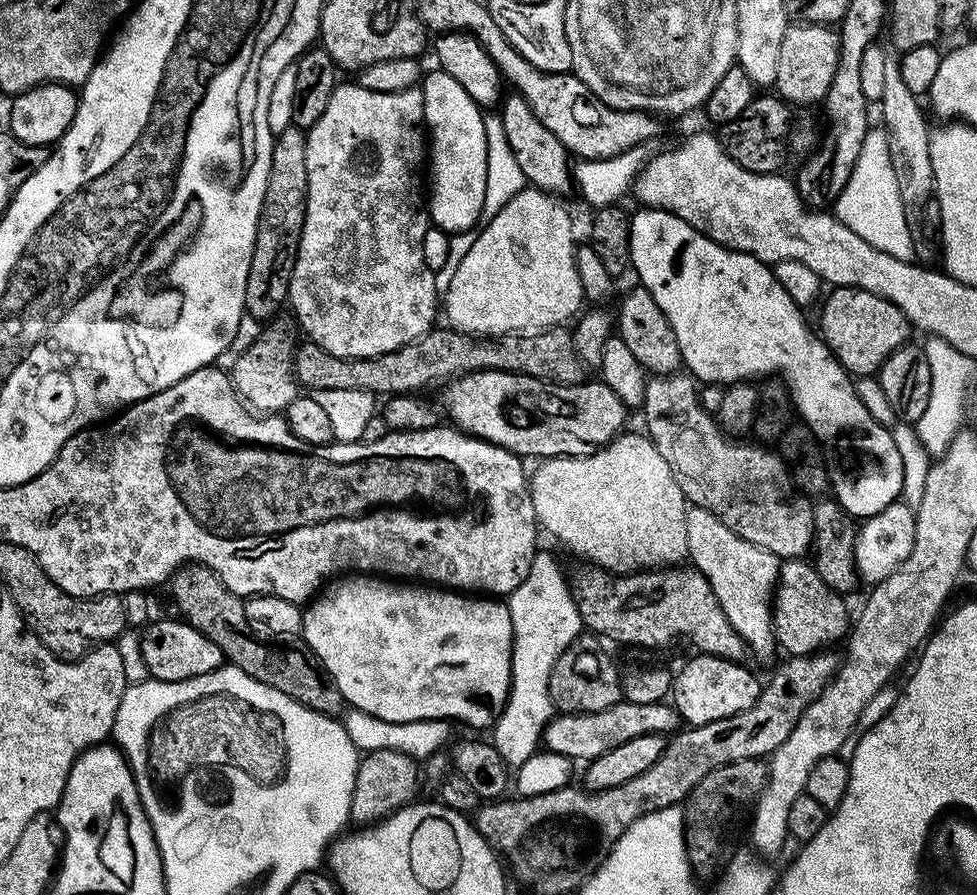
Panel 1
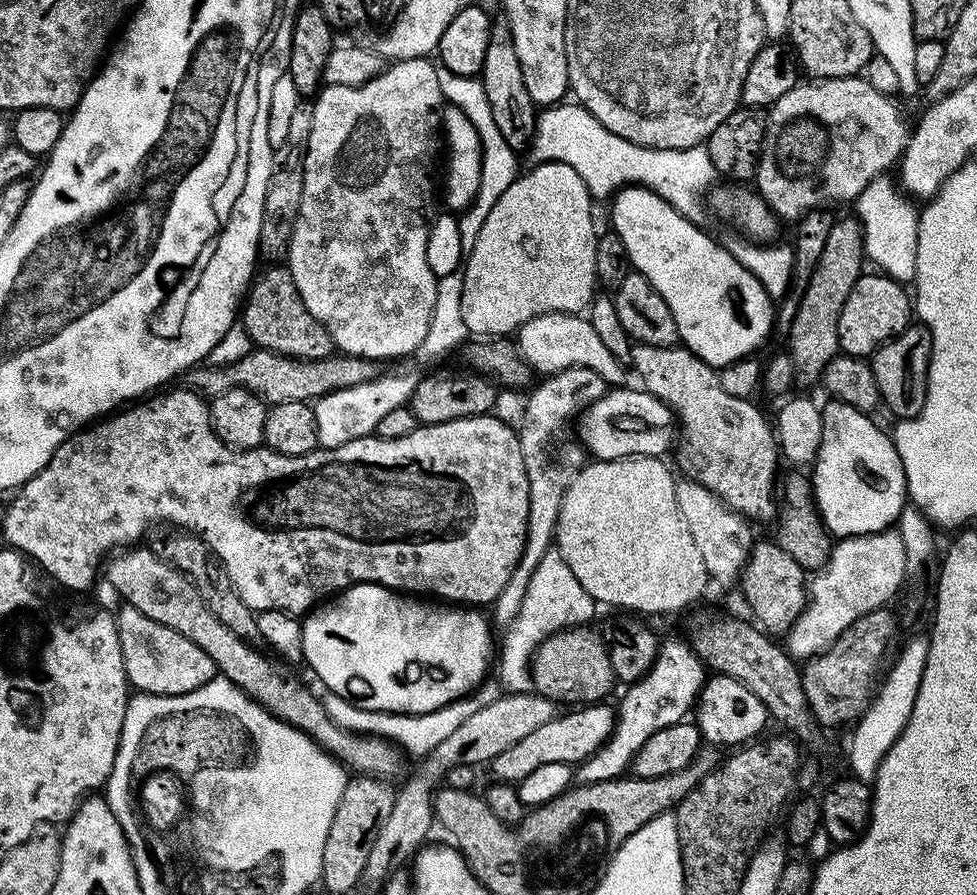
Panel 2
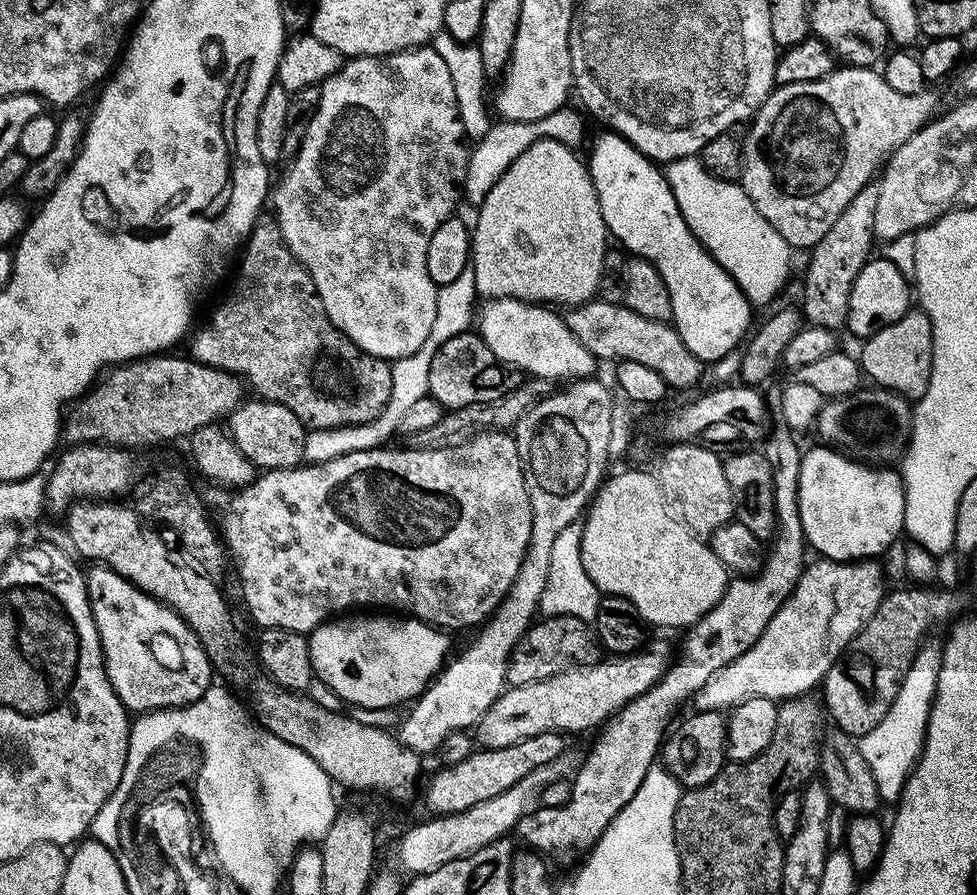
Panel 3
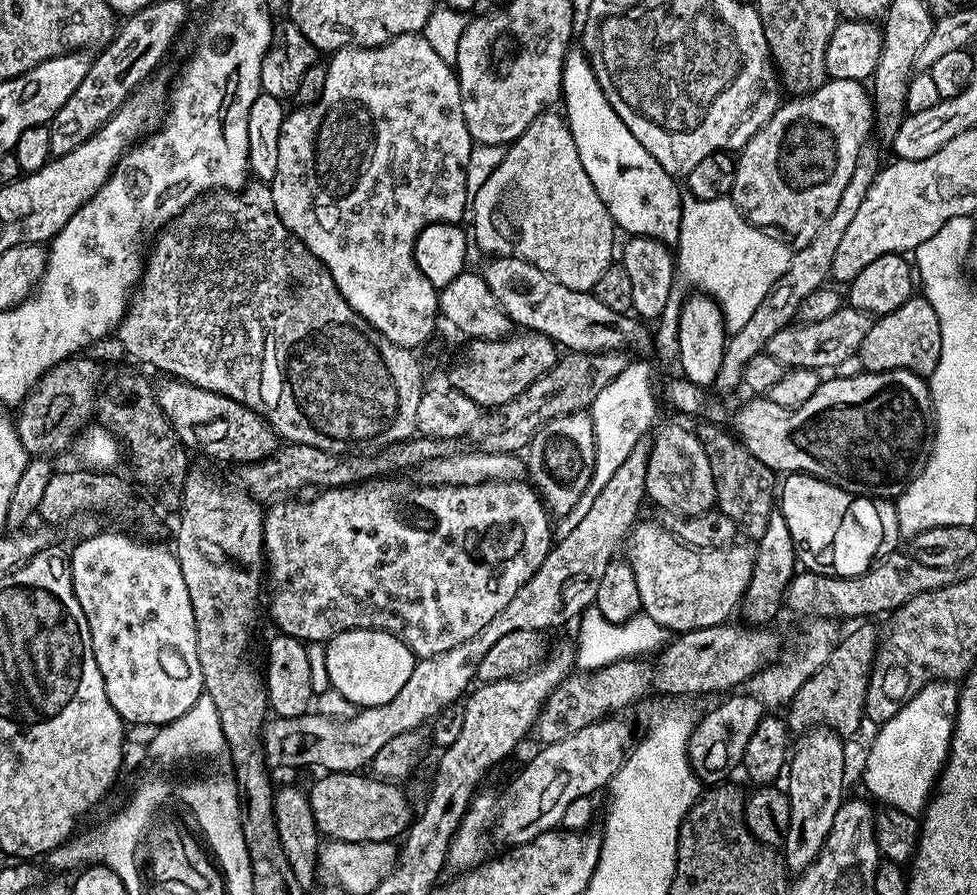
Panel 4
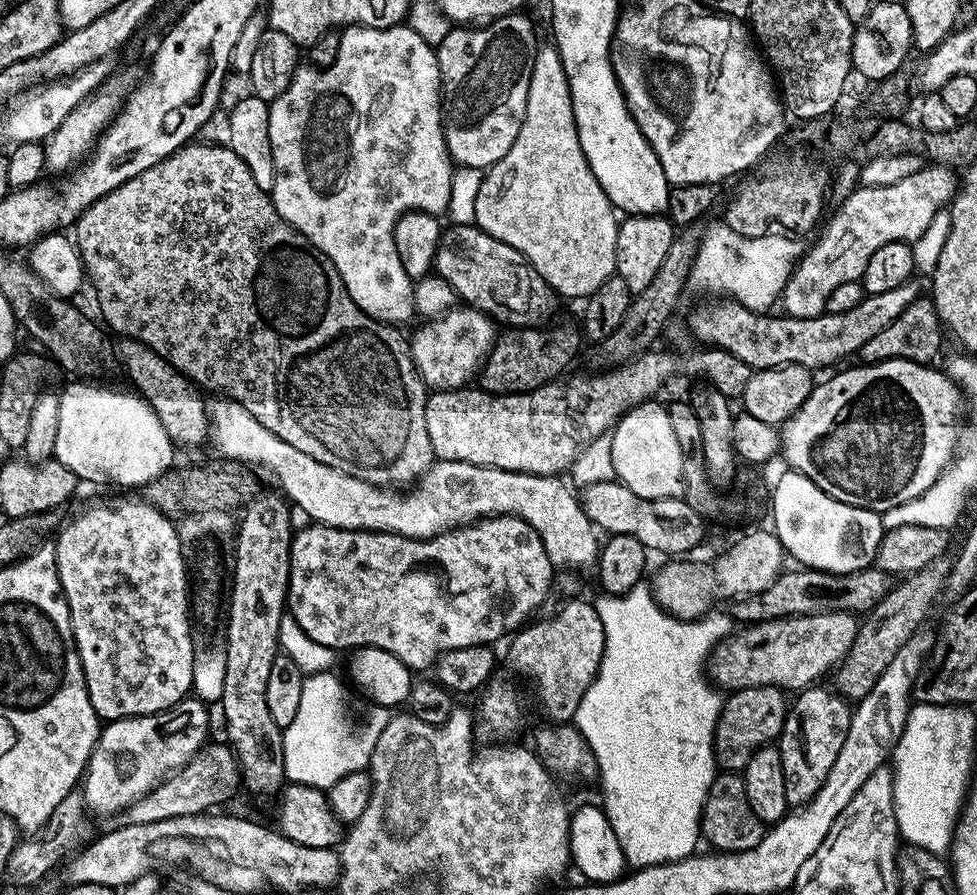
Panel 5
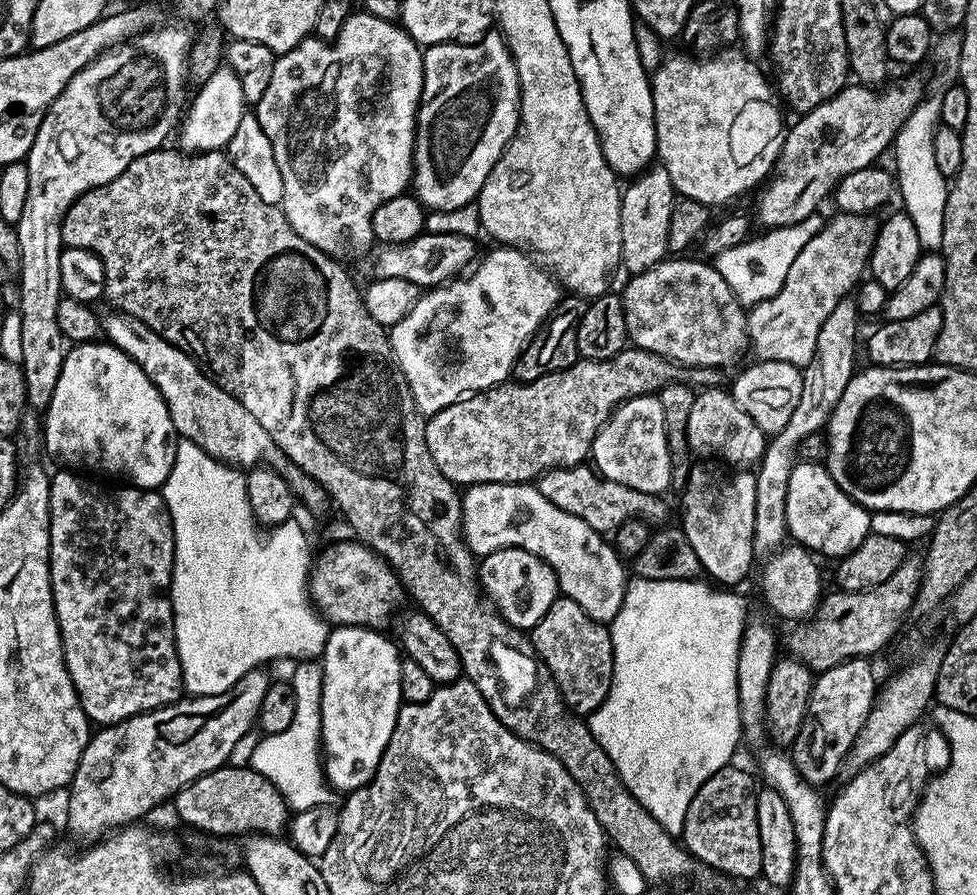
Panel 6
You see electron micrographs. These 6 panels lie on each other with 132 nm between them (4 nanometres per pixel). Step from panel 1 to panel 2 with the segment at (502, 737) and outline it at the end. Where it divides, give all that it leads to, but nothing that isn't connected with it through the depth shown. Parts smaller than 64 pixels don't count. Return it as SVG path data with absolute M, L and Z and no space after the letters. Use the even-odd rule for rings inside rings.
M550 550L538 562L538 570L534 570L534 578L530 578L530 586L526 586L526 598L522 598L522 606L518 606L518 614L503 631L504 641L498 644L498 660L500 656L500 684L505 693L531 692L532 656L536 647L546 638L564 628L575 628L589 623L588 620L598 611L598 605L591 594L578 582L578 578L570 571L570 566L562 558L558 550Z

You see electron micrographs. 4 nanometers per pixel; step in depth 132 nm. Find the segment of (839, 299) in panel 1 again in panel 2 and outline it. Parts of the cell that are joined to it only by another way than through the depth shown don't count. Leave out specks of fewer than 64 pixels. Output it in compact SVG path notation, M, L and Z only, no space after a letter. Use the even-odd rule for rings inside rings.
M860 275L858 282L854 282L854 290L850 290L850 298L842 306L842 314L838 314L838 342L843 355L871 357L885 342L913 323L914 300L909 289L907 292L899 279L875 275Z

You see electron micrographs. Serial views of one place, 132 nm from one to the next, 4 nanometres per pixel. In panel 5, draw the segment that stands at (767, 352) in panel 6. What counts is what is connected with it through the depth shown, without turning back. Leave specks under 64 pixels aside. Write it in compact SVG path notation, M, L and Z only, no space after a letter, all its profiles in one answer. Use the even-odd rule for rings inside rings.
M931 163L910 174L910 178L902 178L902 182L894 182L894 186L877 188L857 186L837 207L840 209L829 218L828 225L826 220L823 225L824 233L817 238L816 245L809 252L807 249L793 268L792 277L786 282L782 293L783 311L787 315L798 318L824 315L827 300L834 294L834 290L842 283L859 281L866 270L866 262L870 262L872 255L880 247L886 246L886 242L914 242L922 234L926 234L926 226L930 226L932 219L951 205L957 187L958 176L953 169Z

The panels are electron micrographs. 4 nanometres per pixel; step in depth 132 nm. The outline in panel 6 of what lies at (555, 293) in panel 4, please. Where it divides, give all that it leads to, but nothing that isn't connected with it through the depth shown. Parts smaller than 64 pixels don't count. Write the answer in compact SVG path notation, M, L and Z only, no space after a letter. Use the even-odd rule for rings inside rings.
M425 230L408 244L381 247L381 252L376 256L376 268L380 271L377 273L383 278L405 280L420 290L431 290L457 279L477 259L476 243L473 237L459 236L456 232Z

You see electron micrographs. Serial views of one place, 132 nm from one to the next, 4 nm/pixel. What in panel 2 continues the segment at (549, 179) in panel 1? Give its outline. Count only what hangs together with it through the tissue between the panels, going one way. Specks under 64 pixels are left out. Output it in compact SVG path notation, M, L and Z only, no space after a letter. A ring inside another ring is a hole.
M503 18L493 19L490 42L486 42L486 62L482 62L479 80L485 87L499 133L511 148L527 149L532 142L532 133L536 130L538 105L530 98L530 90L526 90L526 78L522 78L522 62L518 62L518 50L514 50L514 34L508 21Z

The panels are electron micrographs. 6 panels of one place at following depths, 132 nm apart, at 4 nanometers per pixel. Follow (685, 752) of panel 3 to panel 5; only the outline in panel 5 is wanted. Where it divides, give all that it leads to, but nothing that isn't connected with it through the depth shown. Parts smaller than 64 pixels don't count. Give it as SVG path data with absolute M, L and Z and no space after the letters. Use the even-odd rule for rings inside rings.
M758 686L743 688L725 699L712 743L712 749L716 751L716 763L721 769L742 770L759 748L779 741L790 707L789 701L784 701L784 696L785 693L774 686Z

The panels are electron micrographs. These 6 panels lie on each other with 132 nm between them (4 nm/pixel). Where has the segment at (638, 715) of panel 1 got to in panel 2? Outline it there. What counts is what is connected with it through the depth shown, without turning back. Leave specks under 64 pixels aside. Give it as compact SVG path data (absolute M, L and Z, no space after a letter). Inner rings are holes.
M608 702L586 704L573 709L573 712L561 711L530 734L526 734L522 742L514 742L510 750L502 750L498 758L490 761L490 769L492 768L493 774L496 775L493 777L497 781L515 785L543 763L566 763L571 766L583 764L606 743L616 725L618 712L613 705L611 708Z

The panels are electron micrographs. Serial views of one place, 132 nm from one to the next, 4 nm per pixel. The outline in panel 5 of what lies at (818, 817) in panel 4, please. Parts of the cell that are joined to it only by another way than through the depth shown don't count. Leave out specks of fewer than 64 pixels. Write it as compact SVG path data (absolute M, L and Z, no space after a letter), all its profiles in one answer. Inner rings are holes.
M809 686L799 693L795 701L791 701L788 717L784 719L784 729L780 731L778 747L782 754L782 774L786 778L786 798L789 805L803 806L809 804L818 794L822 782L826 782L826 774L830 774L830 766L838 758L838 750L842 750L842 742L846 742L846 730L850 730L852 708L839 692L831 687Z

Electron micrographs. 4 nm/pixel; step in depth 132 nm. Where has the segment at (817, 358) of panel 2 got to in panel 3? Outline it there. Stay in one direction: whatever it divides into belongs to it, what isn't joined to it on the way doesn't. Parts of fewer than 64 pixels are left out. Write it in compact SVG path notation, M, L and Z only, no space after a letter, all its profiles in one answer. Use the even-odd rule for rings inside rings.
M873 182L862 186L858 194L842 214L838 214L834 226L826 230L826 234L813 248L808 260L808 269L804 272L804 306L803 319L813 328L830 328L840 330L847 325L848 307L850 306L850 290L854 286L854 278L858 278L858 270L873 255L874 214L878 211L879 183Z

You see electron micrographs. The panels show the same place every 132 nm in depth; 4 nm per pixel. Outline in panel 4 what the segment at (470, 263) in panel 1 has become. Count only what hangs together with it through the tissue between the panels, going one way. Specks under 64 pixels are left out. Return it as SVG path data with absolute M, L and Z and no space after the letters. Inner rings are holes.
M545 110L519 138L507 145L502 162L482 182L482 190L471 197L470 220L471 216L470 232L475 247L477 244L492 258L513 256L530 262L562 282L562 286L570 286L570 290L591 292L602 270L614 260L612 219L602 198L598 198L598 190L594 190L594 182L590 182L590 174L586 174L586 166L582 166L582 158L578 158L578 146L574 146L567 119L556 110Z

